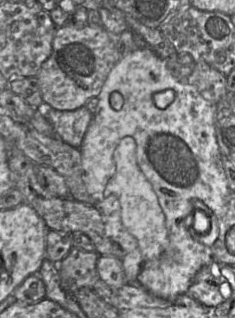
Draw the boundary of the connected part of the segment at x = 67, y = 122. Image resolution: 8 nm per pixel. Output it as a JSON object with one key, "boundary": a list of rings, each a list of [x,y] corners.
{"boundary":[[[84,106],[74,111],[58,111],[44,107],[44,114],[54,134],[74,148],[81,146],[93,116]]]}

